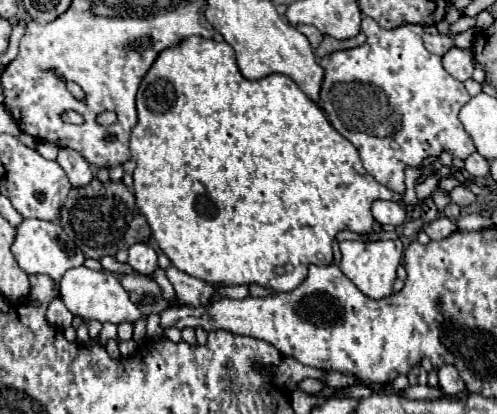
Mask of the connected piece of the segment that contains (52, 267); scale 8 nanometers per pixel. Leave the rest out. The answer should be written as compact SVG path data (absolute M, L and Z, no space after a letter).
M24 218L22 224L16 228L12 254L24 272L48 274L56 280L56 284L60 282L60 276L64 276L68 268L76 268L84 264L82 250L76 248L76 244L66 236L66 232L58 222L44 222L44 220L30 220L30 218Z

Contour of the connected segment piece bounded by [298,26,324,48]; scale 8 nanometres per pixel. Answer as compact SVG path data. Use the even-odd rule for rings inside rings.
M298 26L298 30L300 30L304 36L308 36L310 44L312 44L314 48L318 48L318 46L320 46L320 42L322 42L324 34L322 34L316 26Z

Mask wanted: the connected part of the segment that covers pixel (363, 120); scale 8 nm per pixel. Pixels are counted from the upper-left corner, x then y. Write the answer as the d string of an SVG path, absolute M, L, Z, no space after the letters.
M364 16L362 22L366 34L364 46L344 52L334 52L322 58L320 64L326 70L326 76L322 82L320 104L322 110L328 114L330 124L354 144L366 172L382 186L394 192L404 192L406 166L420 166L424 158L440 156L442 150L448 150L452 156L460 160L466 160L472 152L476 152L472 138L458 120L458 112L470 100L470 94L466 92L460 80L452 78L442 68L440 56L424 48L420 36L422 26L404 24L394 30L384 30L368 16Z

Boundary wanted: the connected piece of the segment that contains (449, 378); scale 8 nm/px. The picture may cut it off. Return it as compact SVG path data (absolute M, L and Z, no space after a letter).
M444 364L442 368L438 368L438 388L442 390L444 396L450 396L450 398L458 398L458 396L464 396L464 380L460 378L458 370L452 366L452 364Z

